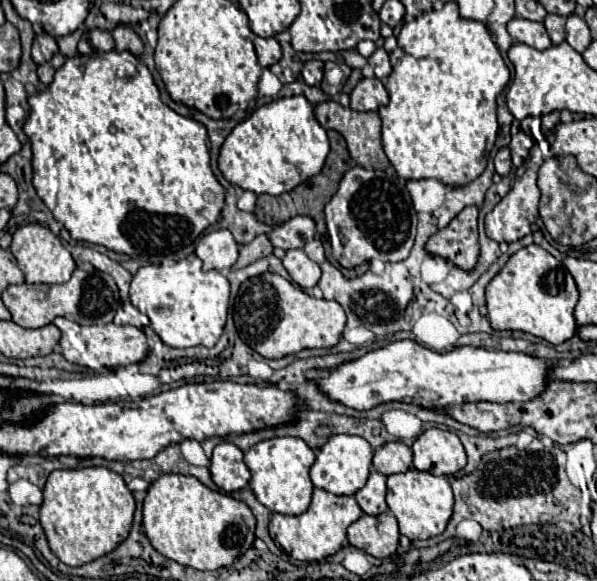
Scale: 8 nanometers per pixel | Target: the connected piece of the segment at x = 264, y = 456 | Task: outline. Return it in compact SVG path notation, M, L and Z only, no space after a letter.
M284 436L284 438L270 438L258 442L244 454L244 464L252 472L250 488L270 512L302 514L304 510L308 510L314 490L308 470L314 464L314 452L304 440Z

